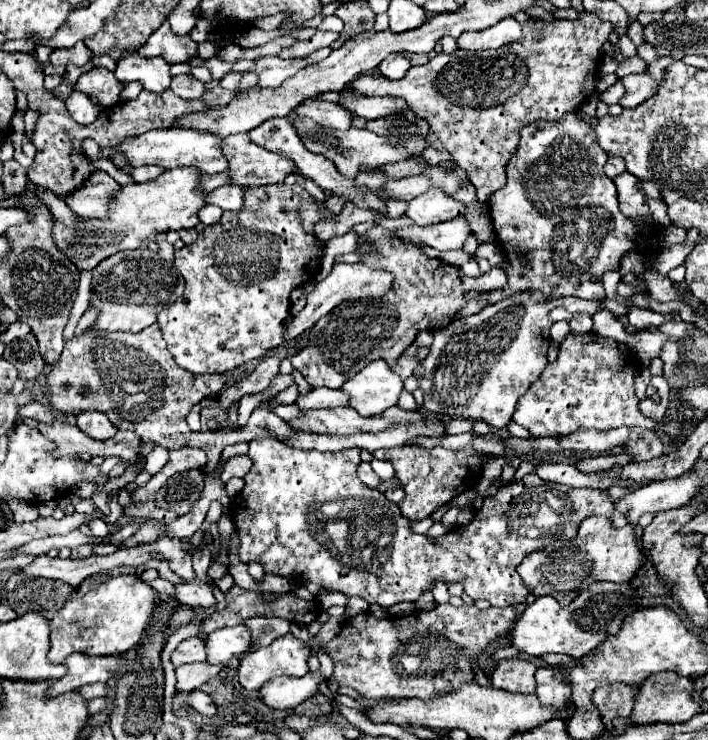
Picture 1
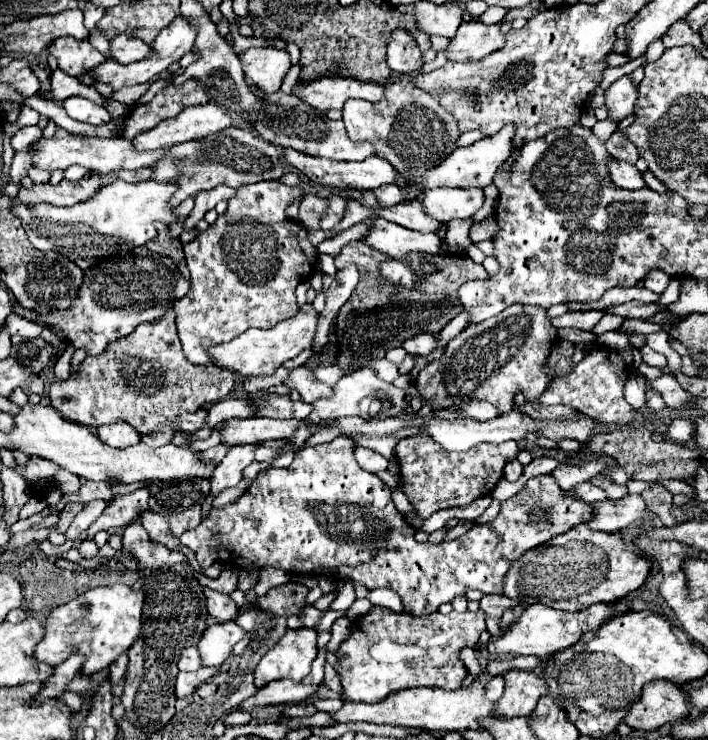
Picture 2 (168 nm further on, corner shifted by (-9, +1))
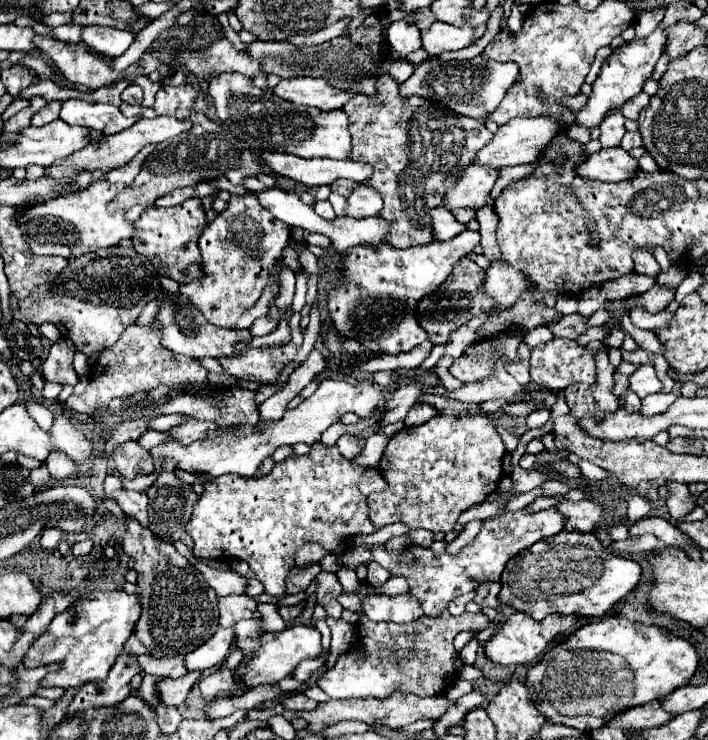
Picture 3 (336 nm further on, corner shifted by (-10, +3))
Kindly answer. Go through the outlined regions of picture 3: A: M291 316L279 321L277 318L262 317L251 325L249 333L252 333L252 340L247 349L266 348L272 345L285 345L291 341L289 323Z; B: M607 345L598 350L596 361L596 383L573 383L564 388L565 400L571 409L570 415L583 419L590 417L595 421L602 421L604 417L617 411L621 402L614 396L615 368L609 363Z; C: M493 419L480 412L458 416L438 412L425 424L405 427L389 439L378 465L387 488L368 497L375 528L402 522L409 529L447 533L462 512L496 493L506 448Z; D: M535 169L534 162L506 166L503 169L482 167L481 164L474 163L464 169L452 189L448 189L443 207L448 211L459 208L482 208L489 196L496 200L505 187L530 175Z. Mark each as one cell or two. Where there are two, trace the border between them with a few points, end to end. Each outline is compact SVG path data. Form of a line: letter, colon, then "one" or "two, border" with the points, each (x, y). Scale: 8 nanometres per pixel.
A: two, border (278, 321), (275, 329), (263, 335), (252, 337)
B: one
C: one
D: two, border (499, 169), (498, 176), (489, 195)

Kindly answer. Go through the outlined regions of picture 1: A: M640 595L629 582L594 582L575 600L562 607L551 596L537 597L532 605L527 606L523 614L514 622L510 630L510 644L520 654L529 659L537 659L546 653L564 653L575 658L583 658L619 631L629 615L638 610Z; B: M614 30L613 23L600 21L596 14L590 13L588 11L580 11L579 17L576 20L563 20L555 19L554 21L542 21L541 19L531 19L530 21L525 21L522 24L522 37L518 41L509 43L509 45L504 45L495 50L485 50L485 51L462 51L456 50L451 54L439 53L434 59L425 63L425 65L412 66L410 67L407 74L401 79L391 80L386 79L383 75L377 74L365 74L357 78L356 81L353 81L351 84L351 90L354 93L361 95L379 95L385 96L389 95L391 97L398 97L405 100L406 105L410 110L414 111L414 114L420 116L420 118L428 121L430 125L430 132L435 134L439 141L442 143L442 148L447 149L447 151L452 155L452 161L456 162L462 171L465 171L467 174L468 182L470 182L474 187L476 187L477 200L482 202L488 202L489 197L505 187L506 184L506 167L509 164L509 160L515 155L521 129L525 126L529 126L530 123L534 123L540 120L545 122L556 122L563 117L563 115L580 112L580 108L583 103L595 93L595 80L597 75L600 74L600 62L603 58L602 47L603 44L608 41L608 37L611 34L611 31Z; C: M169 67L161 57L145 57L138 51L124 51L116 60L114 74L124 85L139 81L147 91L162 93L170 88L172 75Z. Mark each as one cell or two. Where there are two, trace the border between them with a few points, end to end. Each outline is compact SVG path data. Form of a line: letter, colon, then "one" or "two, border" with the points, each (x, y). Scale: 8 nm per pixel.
A: one
B: one
C: one

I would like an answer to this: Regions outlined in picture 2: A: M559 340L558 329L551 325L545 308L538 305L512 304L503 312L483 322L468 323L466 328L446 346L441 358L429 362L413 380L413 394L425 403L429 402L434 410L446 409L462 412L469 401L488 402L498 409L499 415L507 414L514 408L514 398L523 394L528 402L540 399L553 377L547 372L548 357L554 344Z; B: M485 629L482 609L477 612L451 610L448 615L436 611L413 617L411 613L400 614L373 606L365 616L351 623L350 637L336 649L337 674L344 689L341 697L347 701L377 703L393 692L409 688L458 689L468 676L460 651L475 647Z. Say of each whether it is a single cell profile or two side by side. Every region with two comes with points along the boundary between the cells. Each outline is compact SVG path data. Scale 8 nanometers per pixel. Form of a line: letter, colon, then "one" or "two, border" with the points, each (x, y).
A: one
B: one

